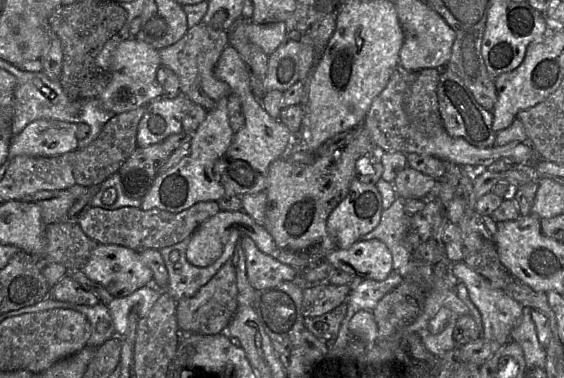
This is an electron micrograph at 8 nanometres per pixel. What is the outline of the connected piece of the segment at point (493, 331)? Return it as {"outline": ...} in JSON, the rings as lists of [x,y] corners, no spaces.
{"outline":[[[463,261],[453,264],[453,274],[459,282],[465,284],[472,303],[481,314],[481,336],[506,344],[510,340],[512,329],[522,316],[524,307],[504,291],[494,288],[488,280]]]}

